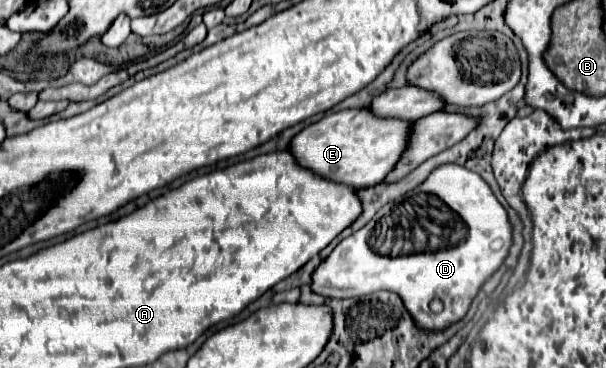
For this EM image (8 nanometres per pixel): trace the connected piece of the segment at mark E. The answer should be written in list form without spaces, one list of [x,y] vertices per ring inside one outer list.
[[[347,108],[333,112],[319,122],[301,130],[289,150],[295,154],[297,162],[329,180],[343,182],[355,188],[369,188],[385,180],[385,174],[397,166],[405,146],[409,146],[407,136],[413,132],[413,120],[381,118],[371,112],[371,108]]]

